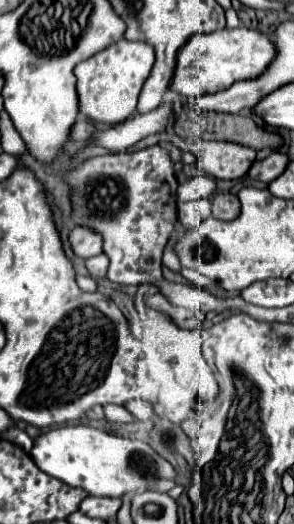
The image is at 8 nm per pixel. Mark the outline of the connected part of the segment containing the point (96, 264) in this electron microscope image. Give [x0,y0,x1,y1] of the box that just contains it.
[85,254,109,280]

